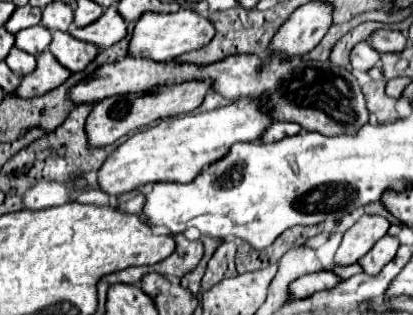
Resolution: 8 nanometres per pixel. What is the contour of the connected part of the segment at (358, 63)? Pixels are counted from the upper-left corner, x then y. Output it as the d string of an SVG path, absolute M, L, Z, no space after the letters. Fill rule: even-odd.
M361 42L351 52L351 66L353 66L353 70L367 72L379 62L379 58L381 58L381 54L377 54L375 48L371 48L367 42Z

